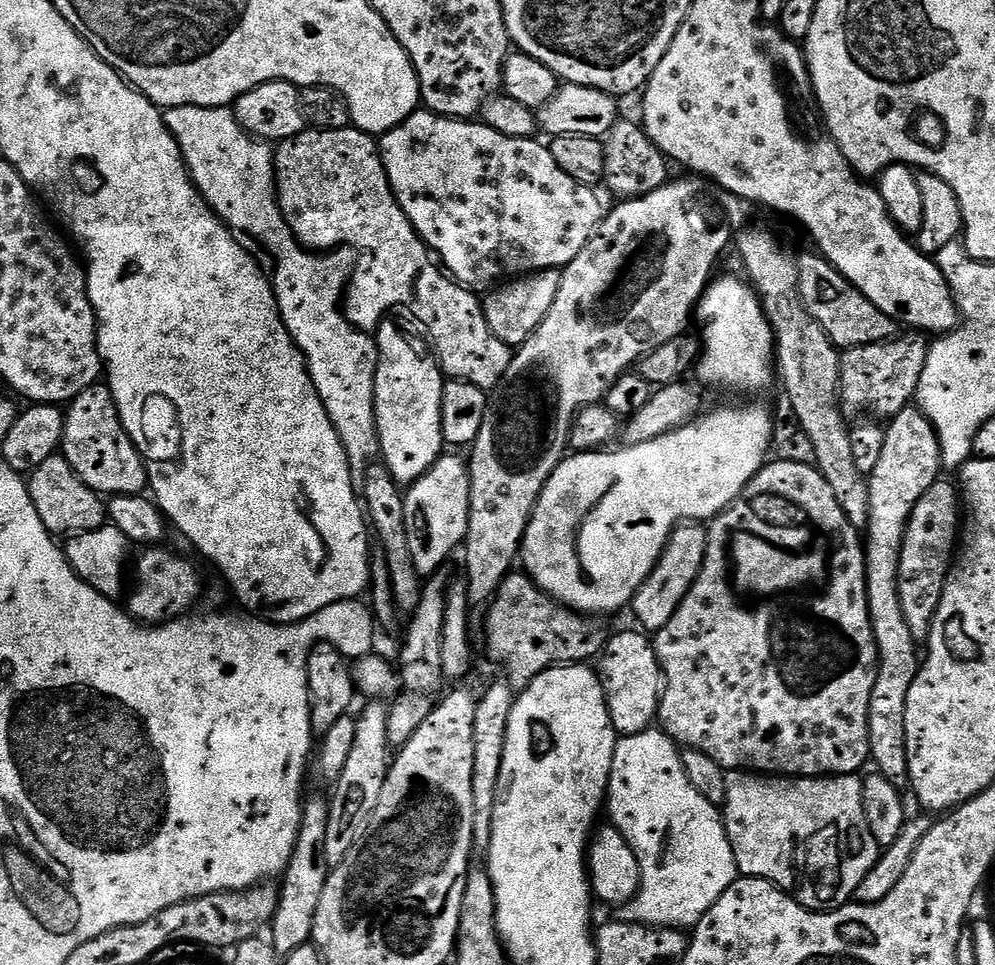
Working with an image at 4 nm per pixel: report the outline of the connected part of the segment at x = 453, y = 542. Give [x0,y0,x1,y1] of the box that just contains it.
[404,454,471,578]

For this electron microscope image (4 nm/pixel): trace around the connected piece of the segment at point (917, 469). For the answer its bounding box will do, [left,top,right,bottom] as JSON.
[863,406,942,790]

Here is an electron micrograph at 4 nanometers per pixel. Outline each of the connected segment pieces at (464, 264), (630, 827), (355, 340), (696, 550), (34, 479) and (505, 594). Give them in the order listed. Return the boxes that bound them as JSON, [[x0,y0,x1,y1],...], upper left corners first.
[[379,110,602,290],[606,726,738,930],[163,106,380,486],[630,522,708,634],[26,454,106,538],[484,570,610,690]]

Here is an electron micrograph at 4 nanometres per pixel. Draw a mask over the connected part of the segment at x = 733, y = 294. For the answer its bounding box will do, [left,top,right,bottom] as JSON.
[694,276,774,392]

